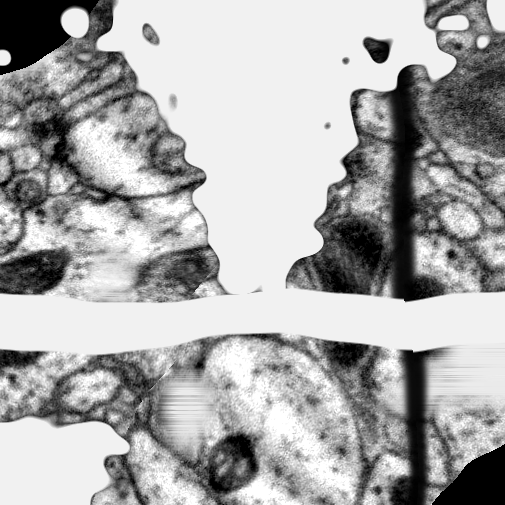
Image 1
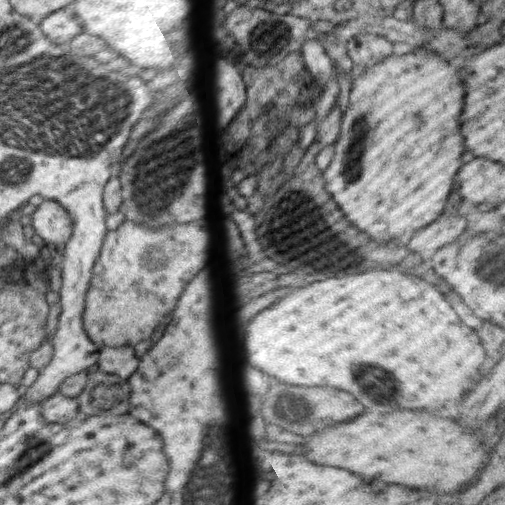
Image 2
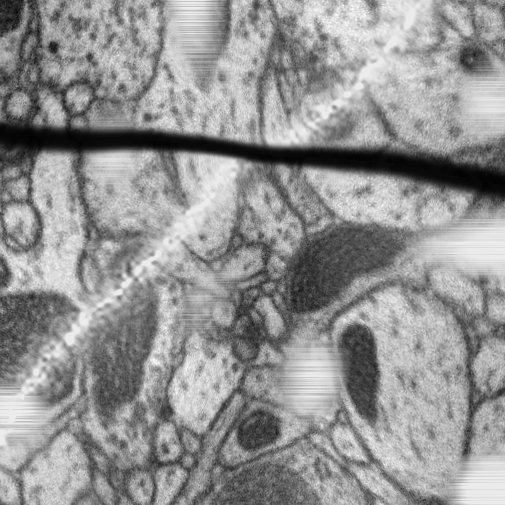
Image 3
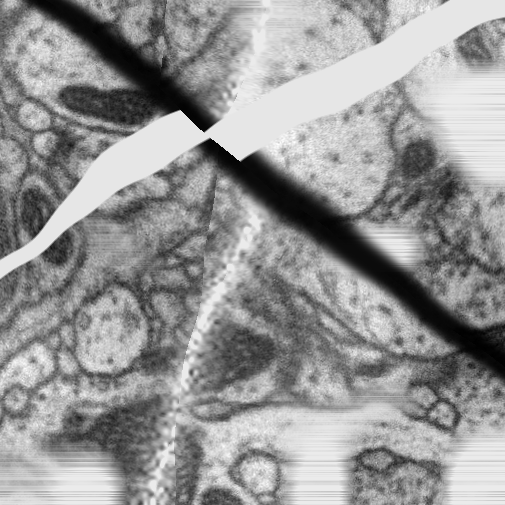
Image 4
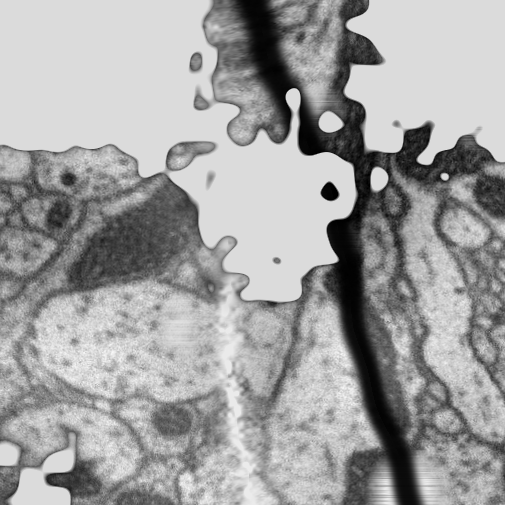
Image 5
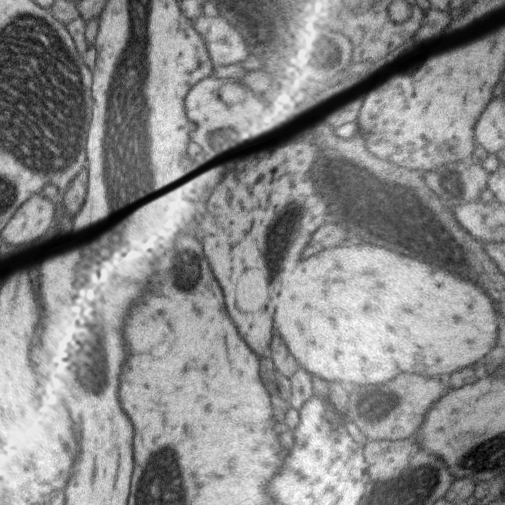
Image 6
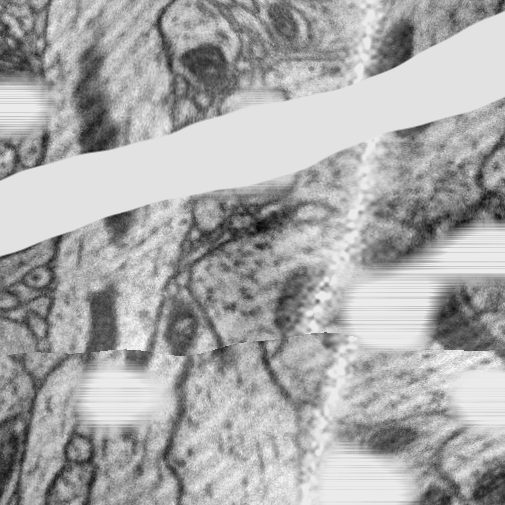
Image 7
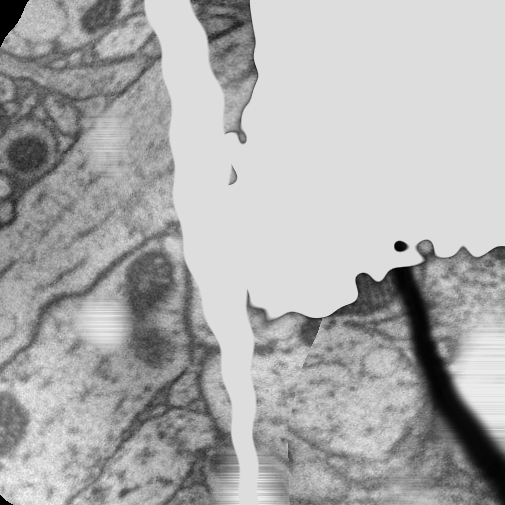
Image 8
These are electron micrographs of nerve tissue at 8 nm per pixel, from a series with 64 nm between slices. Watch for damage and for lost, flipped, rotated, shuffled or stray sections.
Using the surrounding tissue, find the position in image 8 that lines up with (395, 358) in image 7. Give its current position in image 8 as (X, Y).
(339, 364)

